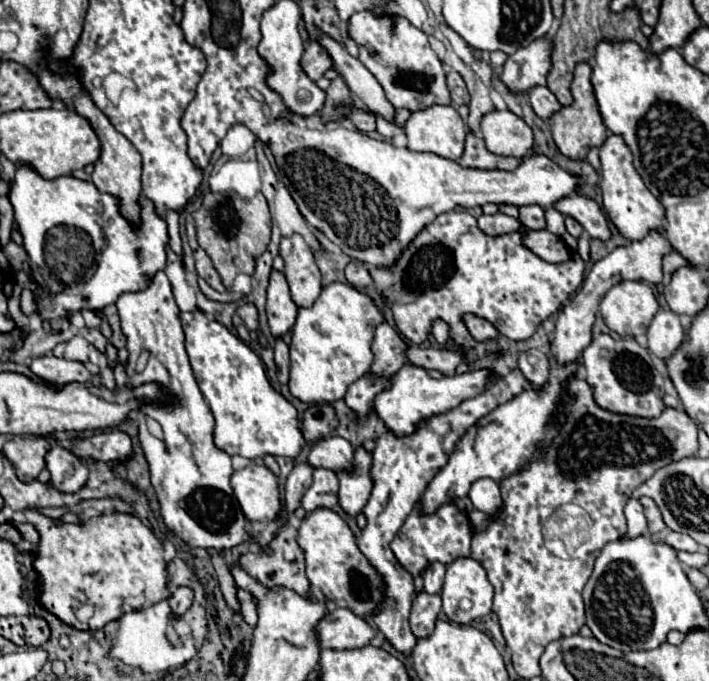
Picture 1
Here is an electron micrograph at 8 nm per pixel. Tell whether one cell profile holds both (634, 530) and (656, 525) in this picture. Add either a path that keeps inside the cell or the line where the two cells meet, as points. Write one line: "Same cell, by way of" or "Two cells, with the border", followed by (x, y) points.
Two cells, with the border (638, 499), (638, 501), (643, 505), (644, 513), (648, 522), (647, 531)

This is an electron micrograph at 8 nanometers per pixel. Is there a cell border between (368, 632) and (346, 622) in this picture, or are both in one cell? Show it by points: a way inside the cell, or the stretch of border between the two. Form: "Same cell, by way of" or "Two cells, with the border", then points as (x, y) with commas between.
Same cell, by way of (357, 628)

